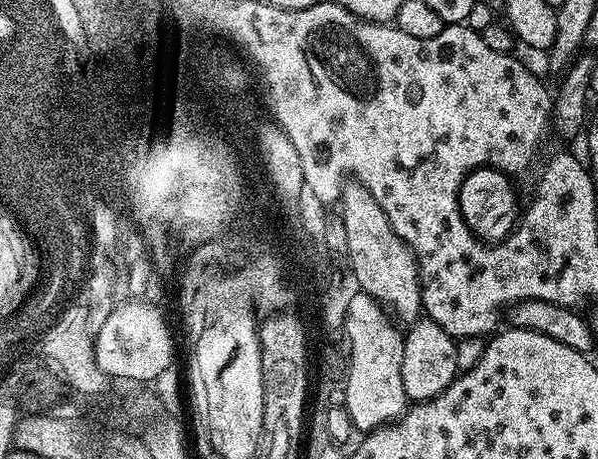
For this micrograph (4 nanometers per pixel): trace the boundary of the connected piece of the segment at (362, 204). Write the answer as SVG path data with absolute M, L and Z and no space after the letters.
M349 180L342 185L339 195L340 206L339 215L344 230L347 231L347 244L343 254L345 258L349 257L353 278L361 285L358 287L388 307L398 319L416 319L422 313L423 307L421 280L413 251L393 231L383 208L375 204L375 196L371 196L371 192L361 182Z

